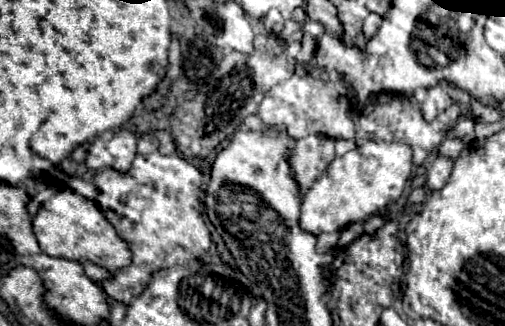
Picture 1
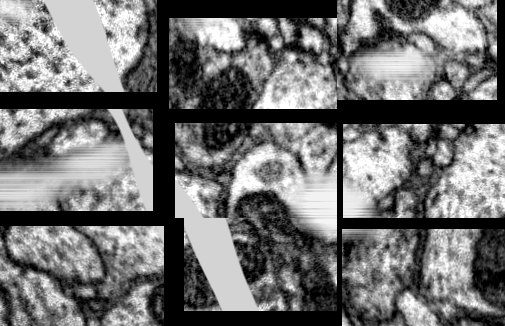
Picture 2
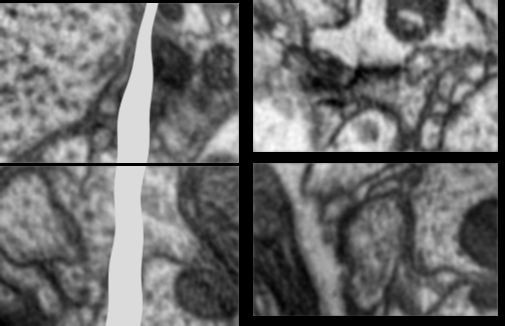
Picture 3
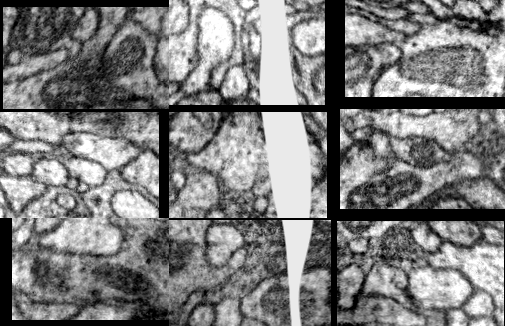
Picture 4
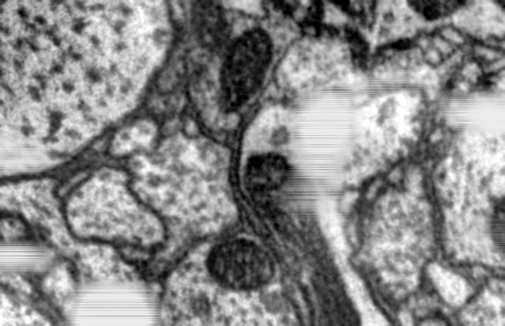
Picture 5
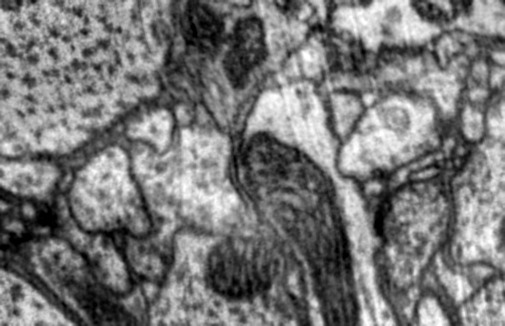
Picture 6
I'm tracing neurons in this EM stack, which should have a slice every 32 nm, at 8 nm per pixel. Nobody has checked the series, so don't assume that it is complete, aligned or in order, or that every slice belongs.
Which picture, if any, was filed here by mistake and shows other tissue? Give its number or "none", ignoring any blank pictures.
4

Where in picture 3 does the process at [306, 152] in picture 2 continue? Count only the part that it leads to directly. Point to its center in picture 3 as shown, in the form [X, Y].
[331, 118]

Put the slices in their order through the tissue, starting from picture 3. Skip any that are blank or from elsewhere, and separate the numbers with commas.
3, 6, 1, 5, 2

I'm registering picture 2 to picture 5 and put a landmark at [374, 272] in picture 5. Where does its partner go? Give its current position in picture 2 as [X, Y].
[352, 288]

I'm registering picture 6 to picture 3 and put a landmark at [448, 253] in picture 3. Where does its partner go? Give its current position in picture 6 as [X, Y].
[487, 247]

